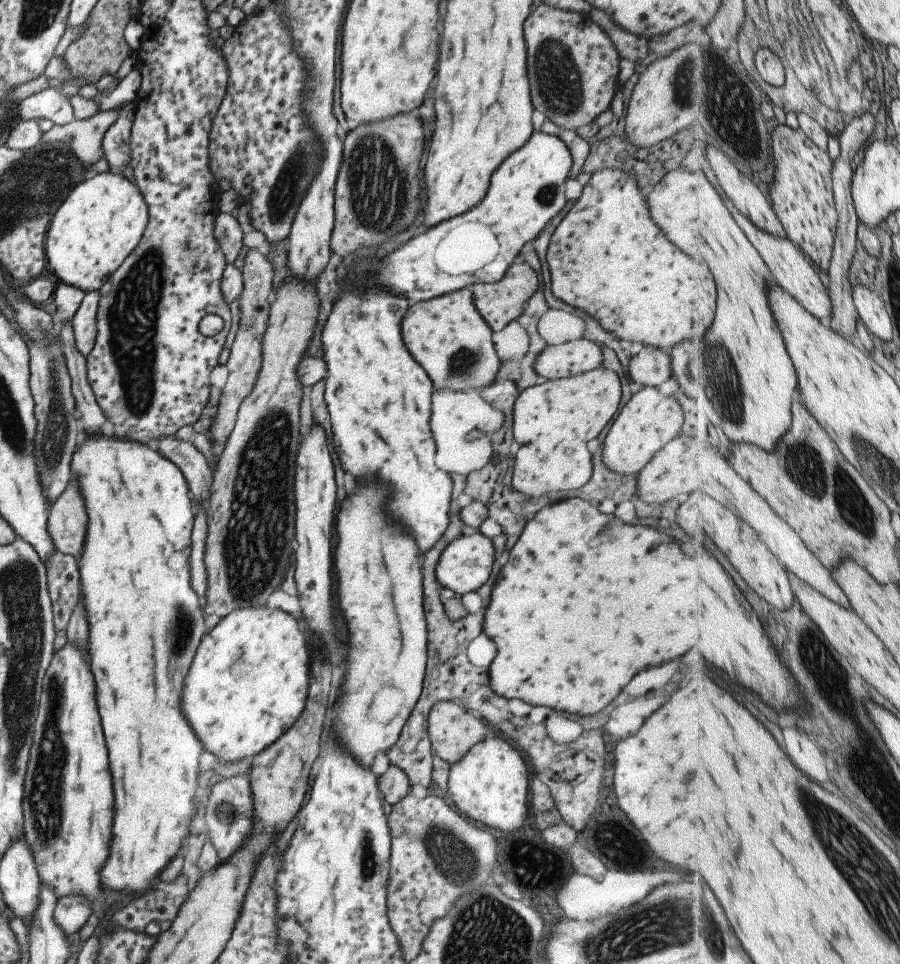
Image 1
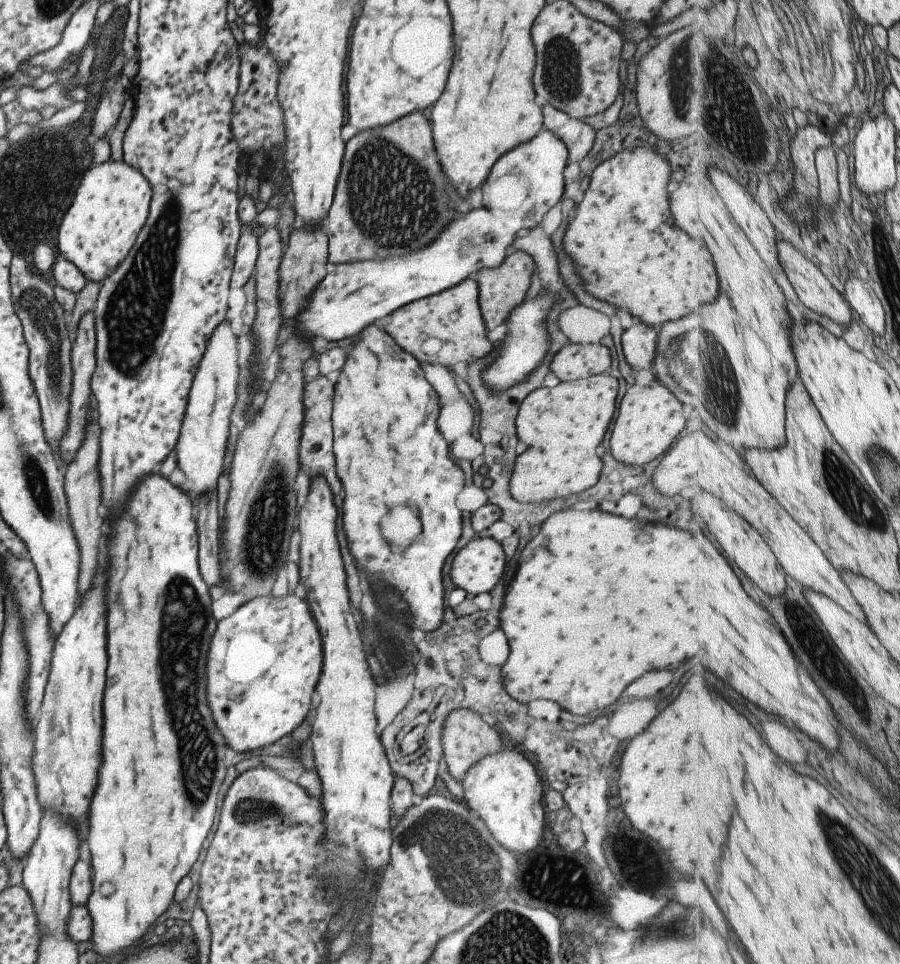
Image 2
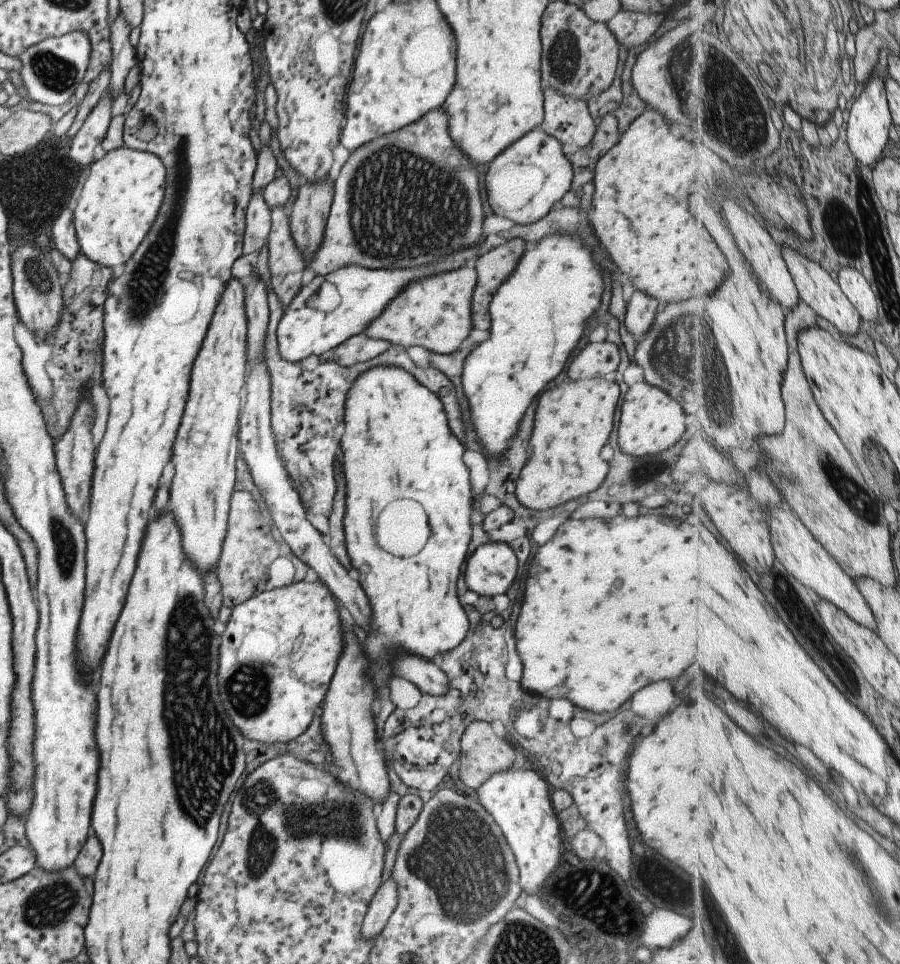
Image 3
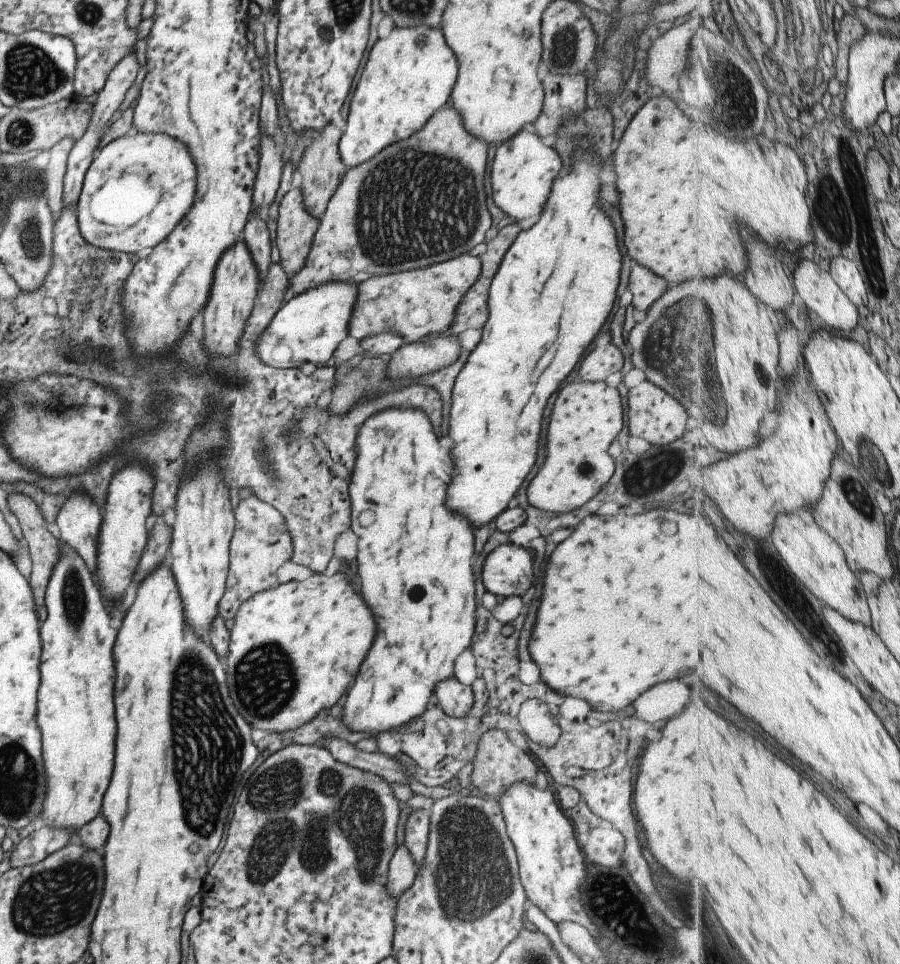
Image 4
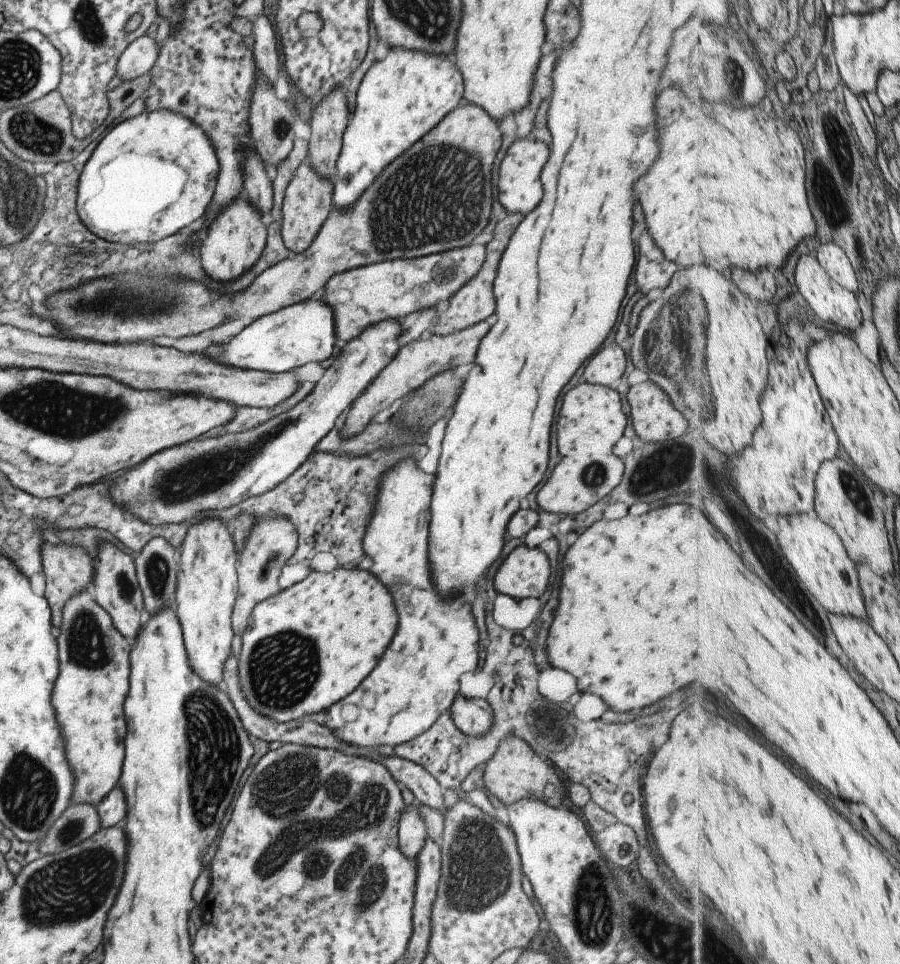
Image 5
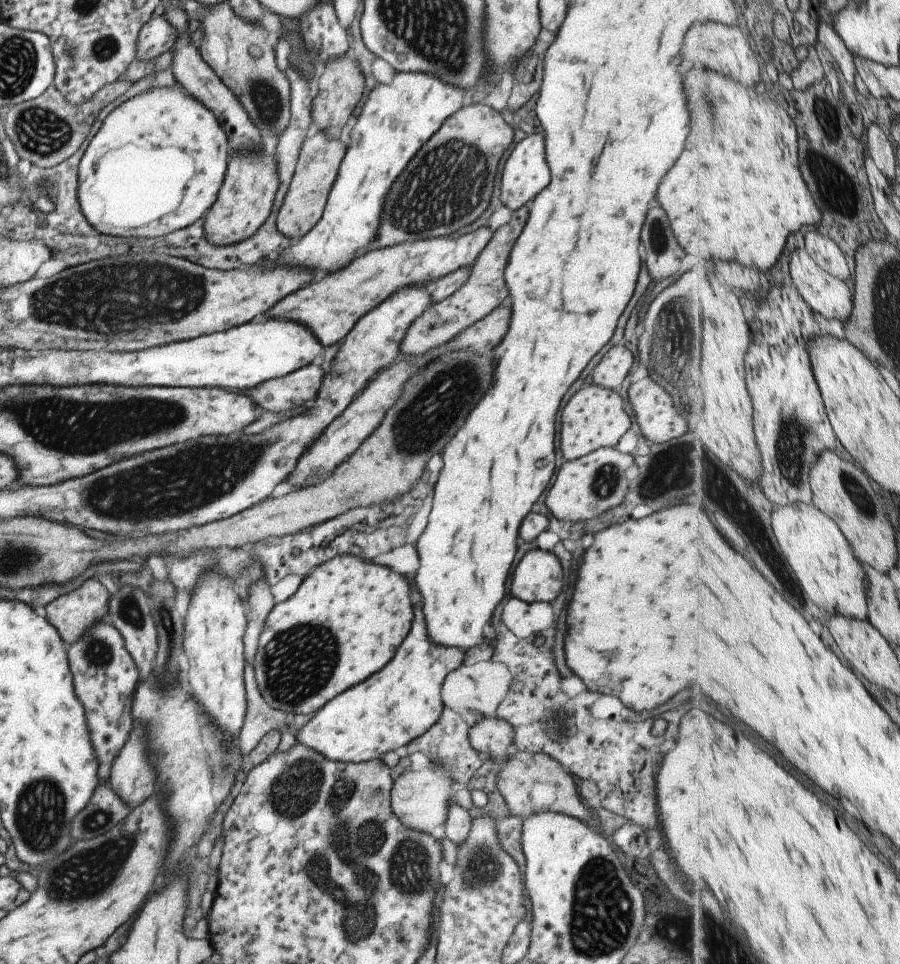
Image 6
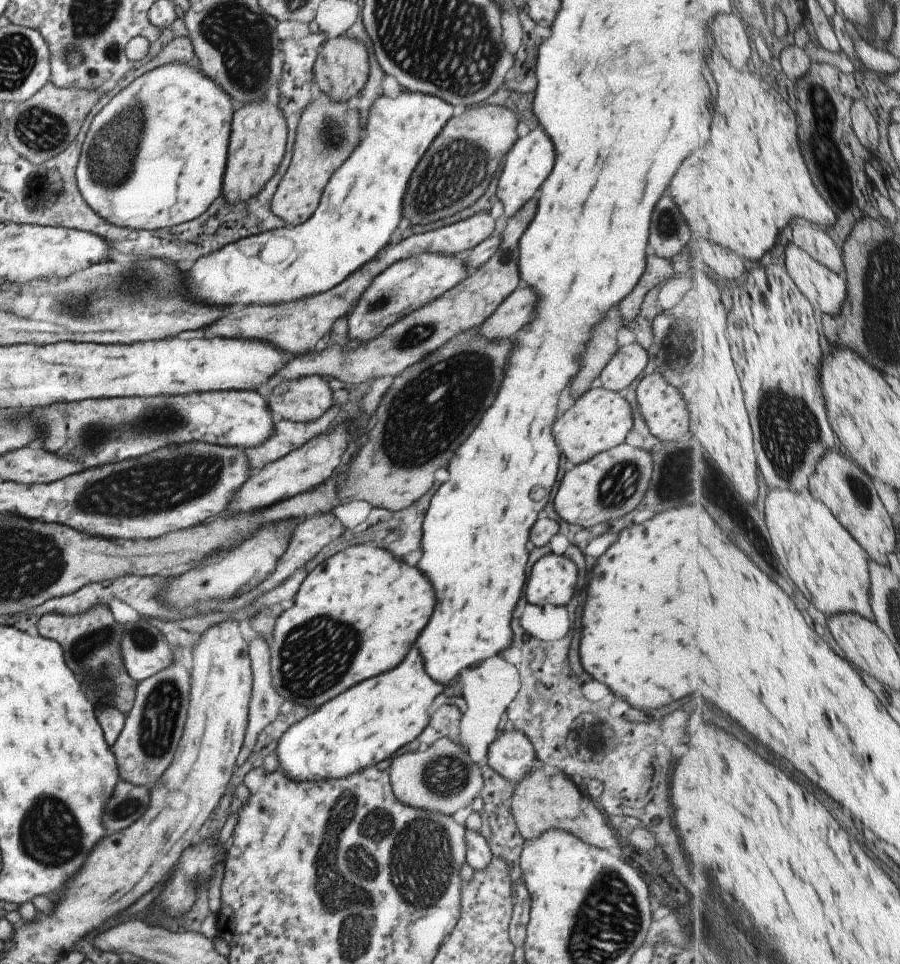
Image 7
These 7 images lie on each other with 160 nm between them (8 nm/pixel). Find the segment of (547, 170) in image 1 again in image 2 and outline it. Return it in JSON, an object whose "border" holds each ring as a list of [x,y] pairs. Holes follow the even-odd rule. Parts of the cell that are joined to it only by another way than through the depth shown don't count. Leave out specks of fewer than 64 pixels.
{"border":[[[539,129],[531,140],[509,150],[493,164],[481,186],[483,206],[449,222],[427,248],[389,260],[341,263],[334,272],[327,273],[298,312],[296,333],[311,344],[317,336],[329,342],[351,338],[363,326],[399,306],[451,288],[474,277],[479,269],[497,268],[516,237],[536,226],[549,206],[561,200],[567,160],[568,152],[561,140],[548,130]]]}

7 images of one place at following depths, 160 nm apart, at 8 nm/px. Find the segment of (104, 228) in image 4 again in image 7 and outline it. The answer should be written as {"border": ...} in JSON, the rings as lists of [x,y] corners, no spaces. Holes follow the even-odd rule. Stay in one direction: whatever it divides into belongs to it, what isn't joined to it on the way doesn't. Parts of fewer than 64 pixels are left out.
{"border":[[[169,63],[158,66],[138,76],[131,84],[128,84],[115,94],[109,102],[106,102],[101,110],[97,110],[95,114],[87,119],[83,129],[86,136],[74,170],[76,187],[89,208],[114,227],[123,227],[134,231],[154,231],[155,229],[169,228],[193,220],[202,212],[205,212],[213,200],[222,193],[222,180],[226,167],[225,158],[227,158],[227,146],[229,146],[229,142],[227,142],[227,138],[229,138],[229,120],[231,119],[229,100],[225,98],[222,89],[220,90],[216,86],[215,81],[198,71],[192,70],[185,64]]]}

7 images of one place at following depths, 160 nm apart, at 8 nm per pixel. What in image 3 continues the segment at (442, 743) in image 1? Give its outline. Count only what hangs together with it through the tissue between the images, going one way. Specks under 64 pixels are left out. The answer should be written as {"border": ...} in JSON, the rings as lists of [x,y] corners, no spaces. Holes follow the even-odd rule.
{"border":[[[485,721],[470,722],[461,733],[459,739],[459,752],[457,759],[457,772],[459,780],[467,788],[476,789],[484,780],[487,780],[494,772],[511,767],[515,756],[515,749],[509,746],[503,738],[495,735],[491,726]]]}

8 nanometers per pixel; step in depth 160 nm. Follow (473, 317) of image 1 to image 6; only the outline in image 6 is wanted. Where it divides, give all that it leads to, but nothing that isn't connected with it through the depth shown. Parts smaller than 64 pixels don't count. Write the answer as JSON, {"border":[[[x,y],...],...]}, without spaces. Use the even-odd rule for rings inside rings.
{"border":[[[485,227],[475,229],[463,236],[449,235],[409,241],[393,248],[371,250],[369,254],[355,258],[353,264],[349,262],[345,268],[331,272],[321,280],[305,283],[261,316],[289,319],[304,324],[323,347],[331,346],[341,338],[345,338],[358,318],[374,309],[398,289],[405,288],[407,285],[428,285],[455,272],[458,268],[469,266],[485,248],[491,235],[492,232]]]}

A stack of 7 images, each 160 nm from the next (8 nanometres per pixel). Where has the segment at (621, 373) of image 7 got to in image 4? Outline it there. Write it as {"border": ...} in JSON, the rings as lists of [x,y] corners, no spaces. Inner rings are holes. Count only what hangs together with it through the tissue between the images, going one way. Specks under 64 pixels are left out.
{"border":[[[605,344],[605,346],[597,346],[591,352],[587,352],[583,360],[579,362],[577,372],[581,380],[599,382],[605,380],[609,374],[619,372],[622,362],[621,352],[615,346]]]}

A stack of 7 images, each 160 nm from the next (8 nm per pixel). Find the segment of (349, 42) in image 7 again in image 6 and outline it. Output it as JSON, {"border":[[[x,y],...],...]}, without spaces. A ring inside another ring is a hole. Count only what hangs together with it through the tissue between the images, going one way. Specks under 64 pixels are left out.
{"border":[[[350,54],[329,59],[318,78],[318,92],[312,101],[312,131],[323,130],[329,140],[337,140],[347,118],[352,115],[355,105],[359,104],[364,91],[364,78],[361,69],[351,62]]]}

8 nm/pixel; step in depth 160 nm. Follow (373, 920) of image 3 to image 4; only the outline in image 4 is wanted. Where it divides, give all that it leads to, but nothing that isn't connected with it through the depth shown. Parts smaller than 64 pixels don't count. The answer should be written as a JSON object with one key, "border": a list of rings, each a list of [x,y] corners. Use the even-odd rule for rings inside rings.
{"border":[[[404,843],[400,848],[394,849],[386,871],[386,891],[392,899],[397,899],[406,888],[409,888],[416,875],[416,864]]]}

